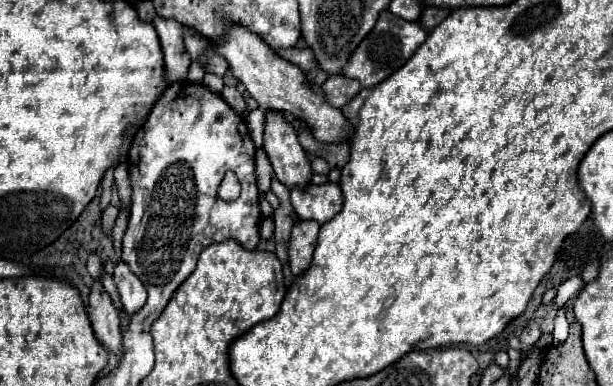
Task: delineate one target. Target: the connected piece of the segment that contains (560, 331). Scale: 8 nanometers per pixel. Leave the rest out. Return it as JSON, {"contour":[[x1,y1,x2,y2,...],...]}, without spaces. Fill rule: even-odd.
{"contour":[[558,309,554,323,556,323,554,333,552,333,554,345,560,345,560,343,564,343,566,337,568,337,568,321,566,321,566,317,564,317,564,309]]}

